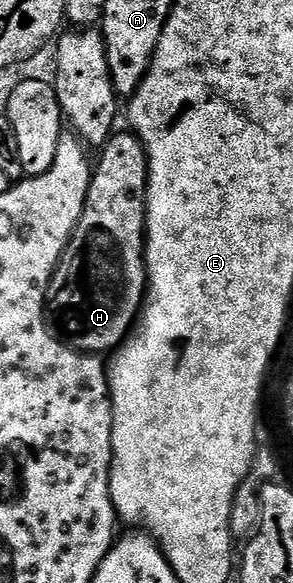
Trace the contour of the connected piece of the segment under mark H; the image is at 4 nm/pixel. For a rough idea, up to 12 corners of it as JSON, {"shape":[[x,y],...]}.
{"shape":[[99,149],[46,293],[77,352],[111,353],[146,295],[148,155]]}

